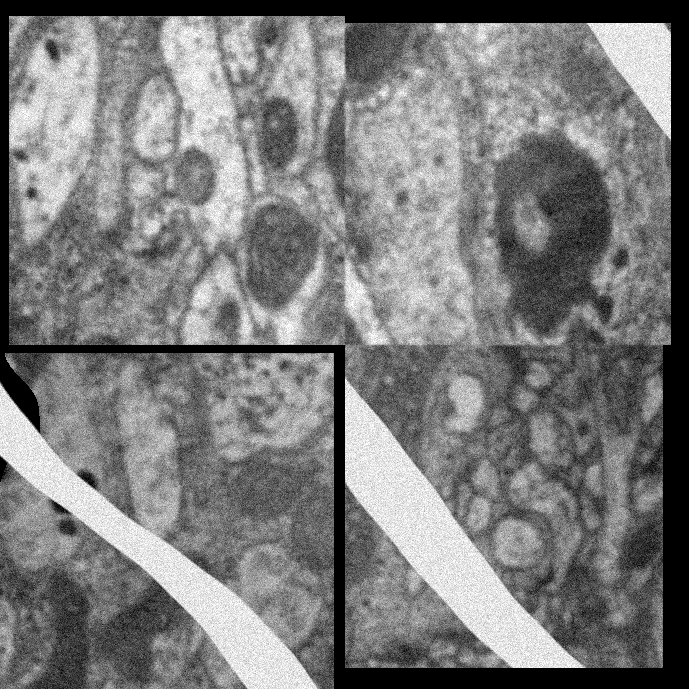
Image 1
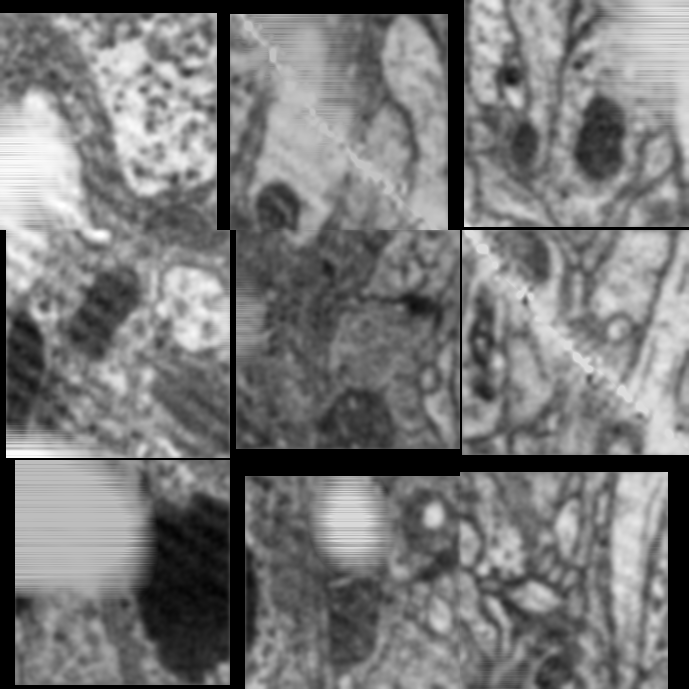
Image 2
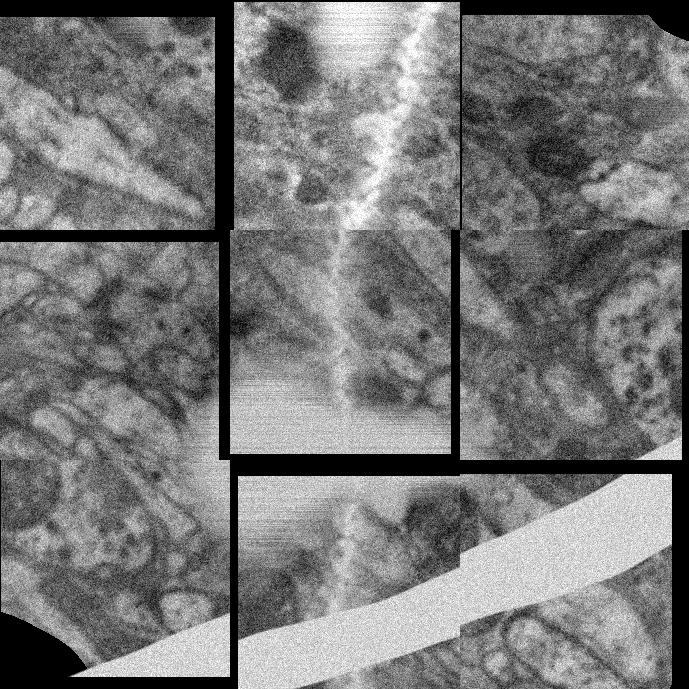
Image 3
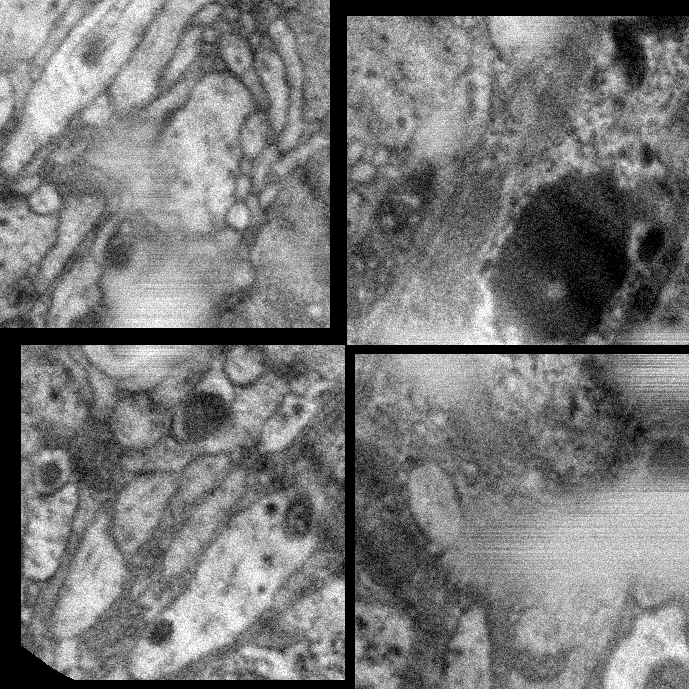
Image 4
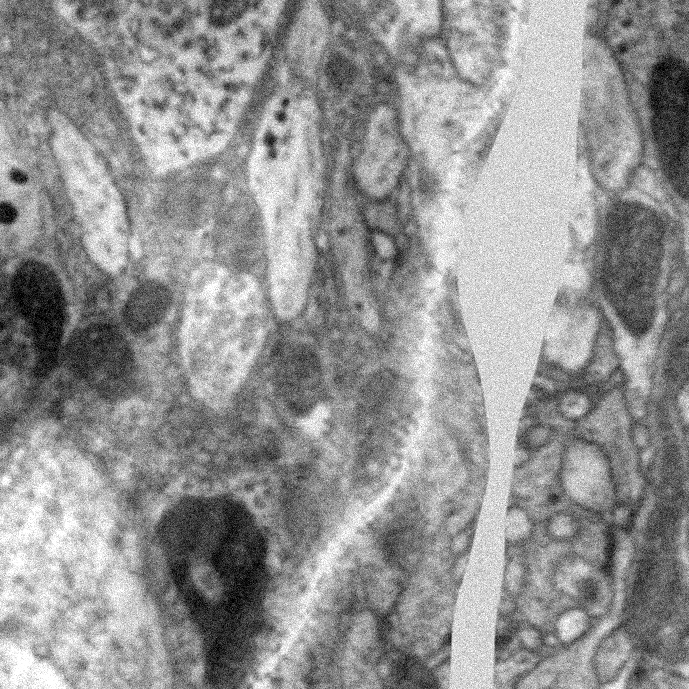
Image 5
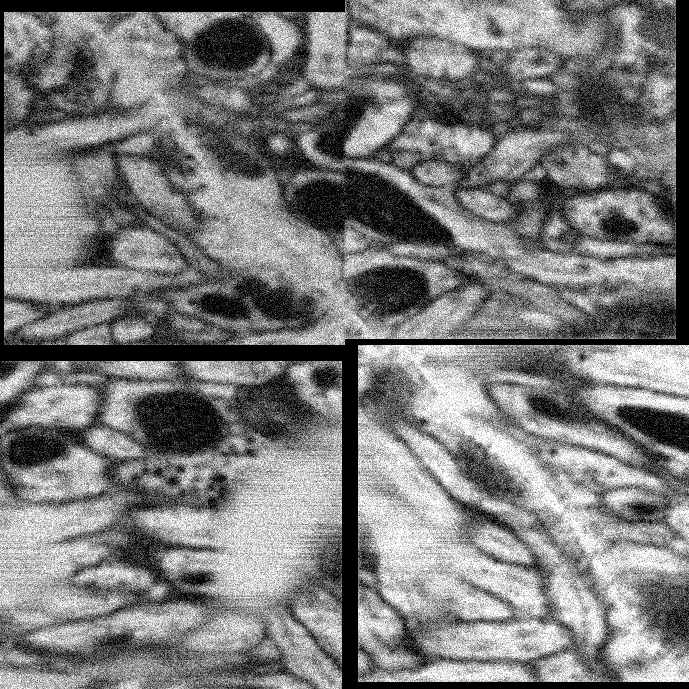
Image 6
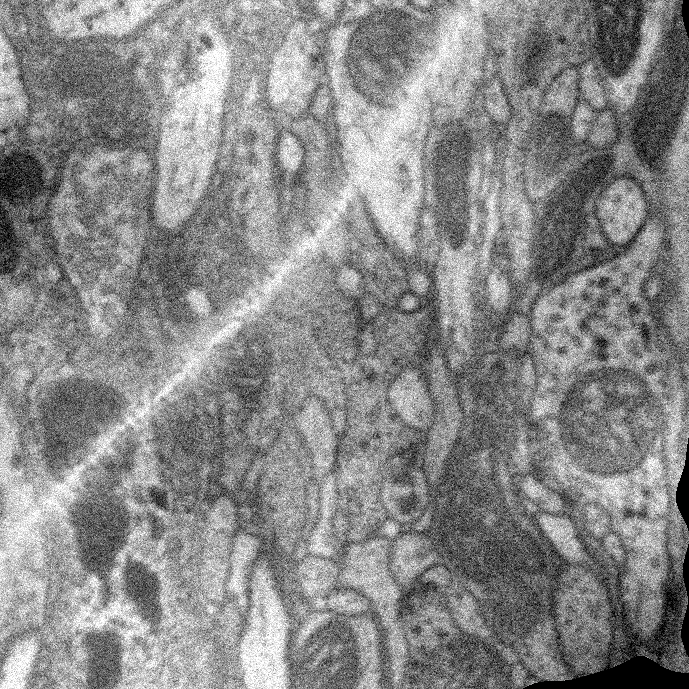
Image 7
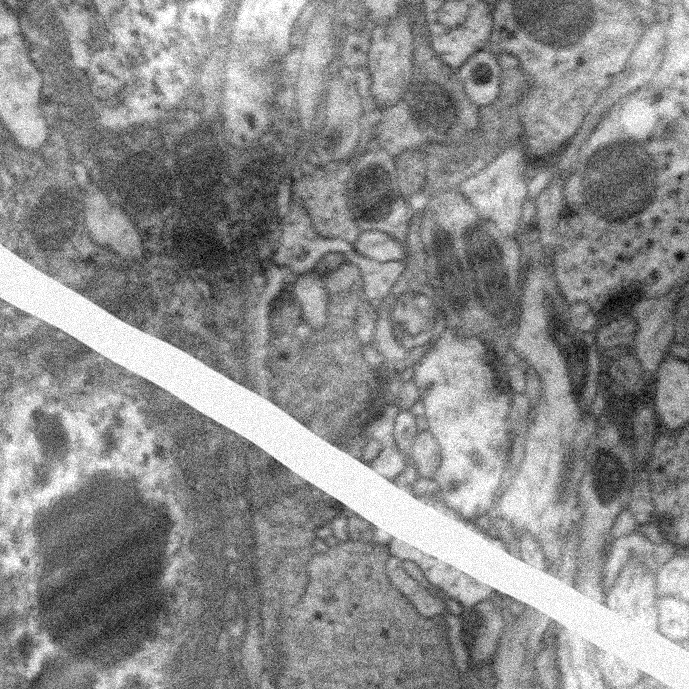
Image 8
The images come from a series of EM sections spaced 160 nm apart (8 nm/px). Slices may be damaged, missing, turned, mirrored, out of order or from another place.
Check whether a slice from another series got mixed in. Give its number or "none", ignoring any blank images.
6

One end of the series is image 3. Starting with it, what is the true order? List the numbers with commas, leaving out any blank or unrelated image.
3, 7, 5, 1, 2, 4, 8

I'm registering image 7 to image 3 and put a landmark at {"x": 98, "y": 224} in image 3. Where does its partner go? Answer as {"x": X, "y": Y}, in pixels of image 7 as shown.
{"x": 305, "y": 511}

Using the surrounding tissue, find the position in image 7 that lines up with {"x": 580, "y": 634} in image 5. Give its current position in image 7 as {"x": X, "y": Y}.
{"x": 388, "y": 536}

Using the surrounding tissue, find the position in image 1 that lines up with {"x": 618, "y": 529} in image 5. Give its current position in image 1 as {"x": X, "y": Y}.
{"x": 567, "y": 504}

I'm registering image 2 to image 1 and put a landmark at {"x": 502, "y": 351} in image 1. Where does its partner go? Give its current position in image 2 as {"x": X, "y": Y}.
{"x": 451, "y": 438}

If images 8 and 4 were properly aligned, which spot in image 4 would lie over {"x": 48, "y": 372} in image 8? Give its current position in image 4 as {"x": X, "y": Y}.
{"x": 532, "y": 453}

